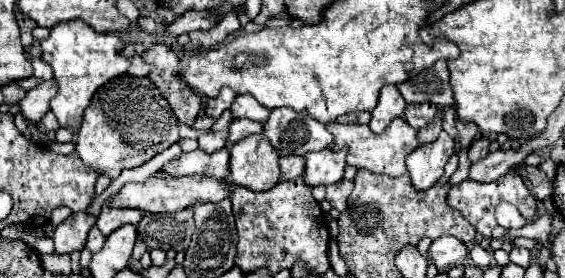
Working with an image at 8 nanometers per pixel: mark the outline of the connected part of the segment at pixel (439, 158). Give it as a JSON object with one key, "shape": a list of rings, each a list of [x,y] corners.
{"shape":[[[442,131],[440,137],[430,145],[422,145],[414,153],[410,153],[406,165],[412,185],[420,191],[430,189],[442,177],[444,165],[448,163],[452,153],[454,153],[454,141],[446,131]]]}

